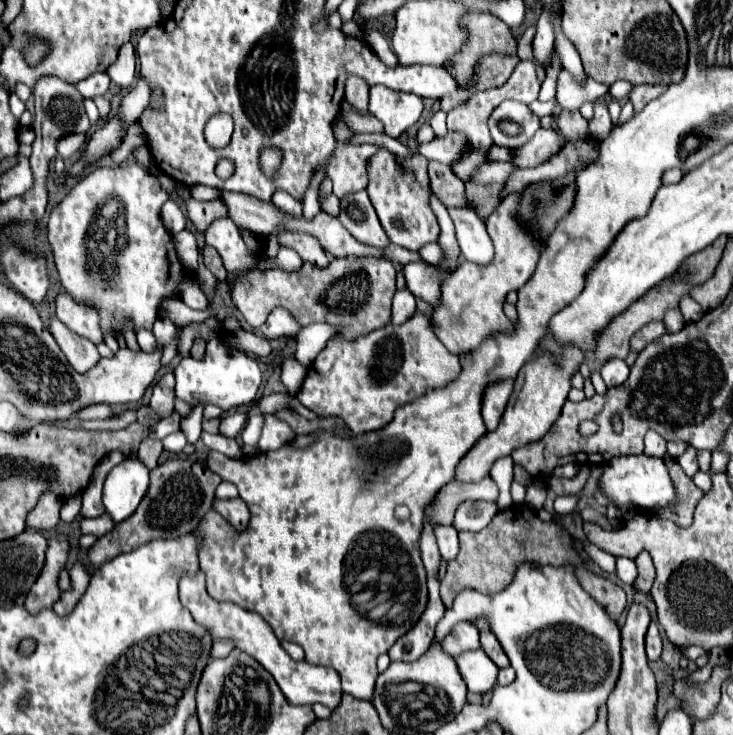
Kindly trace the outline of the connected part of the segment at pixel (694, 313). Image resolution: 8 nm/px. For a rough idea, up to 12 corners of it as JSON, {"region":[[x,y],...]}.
{"region":[[689,295],[680,300],[686,323],[698,322],[705,311]]}

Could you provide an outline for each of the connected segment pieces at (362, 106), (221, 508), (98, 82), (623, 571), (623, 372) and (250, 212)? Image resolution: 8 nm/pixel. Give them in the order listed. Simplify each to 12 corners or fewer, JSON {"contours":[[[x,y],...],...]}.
{"contours":[[[348,76],[346,100],[360,112],[368,110],[370,86]],[[214,498],[212,508],[234,528],[246,528],[250,512],[240,498]],[[108,74],[88,76],[74,84],[86,96],[98,96],[108,90]],[[616,558],[618,578],[624,584],[636,582],[636,562]],[[622,358],[600,366],[608,388],[620,386],[630,368]],[[218,188],[240,228],[268,236],[280,214],[270,202]]]}

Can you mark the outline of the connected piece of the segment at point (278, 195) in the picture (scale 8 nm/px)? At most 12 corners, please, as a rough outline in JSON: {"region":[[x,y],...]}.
{"region":[[276,190],[272,204],[292,218],[302,216],[302,204],[296,204],[284,190]]}

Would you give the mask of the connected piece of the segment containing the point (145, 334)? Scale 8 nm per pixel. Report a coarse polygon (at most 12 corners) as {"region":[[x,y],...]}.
{"region":[[150,330],[136,332],[142,352],[154,352],[158,342]]}

